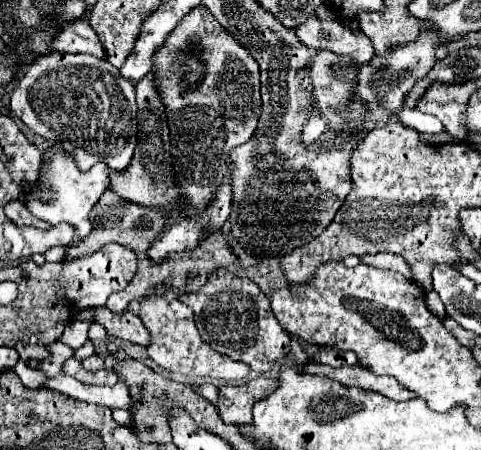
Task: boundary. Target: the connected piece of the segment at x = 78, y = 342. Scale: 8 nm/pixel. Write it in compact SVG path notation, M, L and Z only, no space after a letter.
M73 321L67 325L65 333L61 335L61 341L73 349L79 349L87 341L87 331L93 321Z

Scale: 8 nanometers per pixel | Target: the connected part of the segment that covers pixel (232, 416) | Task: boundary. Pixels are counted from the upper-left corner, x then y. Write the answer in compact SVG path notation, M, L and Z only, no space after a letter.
M253 379L245 385L225 385L219 387L219 415L225 423L233 425L247 425L249 413L257 401L271 395L277 389L277 379Z

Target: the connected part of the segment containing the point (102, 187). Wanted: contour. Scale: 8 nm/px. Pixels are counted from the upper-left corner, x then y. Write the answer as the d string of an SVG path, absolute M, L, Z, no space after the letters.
M49 147L47 157L41 163L39 179L33 185L27 185L23 189L25 207L39 219L55 225L55 223L71 223L77 229L79 239L83 239L93 227L89 221L89 213L93 205L101 199L101 193L109 189L109 169L101 163L93 165L87 173L81 173L77 169L77 163L73 161L71 153L65 153L63 149Z

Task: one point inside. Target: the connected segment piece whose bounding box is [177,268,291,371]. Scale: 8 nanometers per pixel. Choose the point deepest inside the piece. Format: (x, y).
(233, 315)

